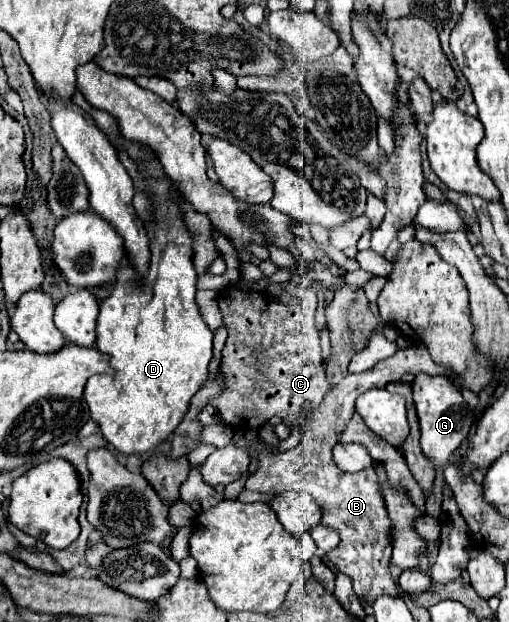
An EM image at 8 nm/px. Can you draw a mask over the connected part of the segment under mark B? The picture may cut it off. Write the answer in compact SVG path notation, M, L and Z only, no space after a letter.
M423 343L411 345L403 351L397 351L393 357L377 363L373 369L359 373L359 375L347 375L339 385L335 385L321 403L319 409L313 411L307 425L303 427L303 441L291 451L283 453L271 453L261 441L245 439L249 449L257 453L257 471L251 475L245 483L247 489L259 491L259 493L283 493L283 491L307 491L311 493L319 505L323 507L323 525L335 527L341 533L341 543L327 555L329 561L337 567L337 571L345 573L353 581L353 591L359 597L367 597L369 603L377 595L397 595L397 587L393 579L389 577L389 557L391 557L391 541L389 541L389 527L391 521L387 517L385 501L377 487L377 475L375 469L368 467L355 473L343 473L333 461L333 445L337 433L349 423L355 399L373 389L373 387L385 387L391 381L399 381L407 373L427 373L427 375L447 375L449 369L435 365L429 357Z

